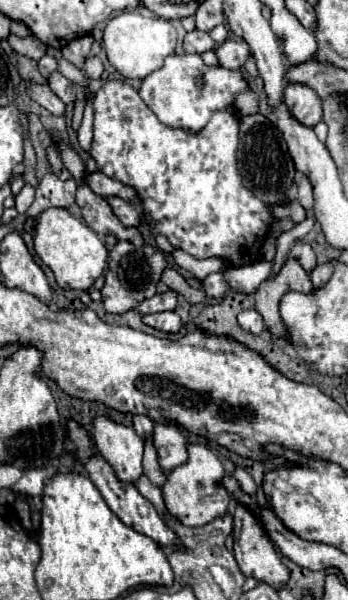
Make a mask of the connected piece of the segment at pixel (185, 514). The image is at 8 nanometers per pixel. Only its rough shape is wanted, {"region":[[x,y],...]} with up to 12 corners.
{"region":[[189,444],[163,500],[181,524],[223,516],[231,496],[219,458]]}

